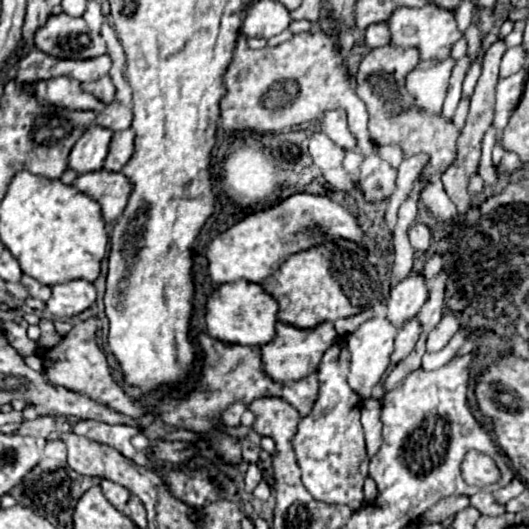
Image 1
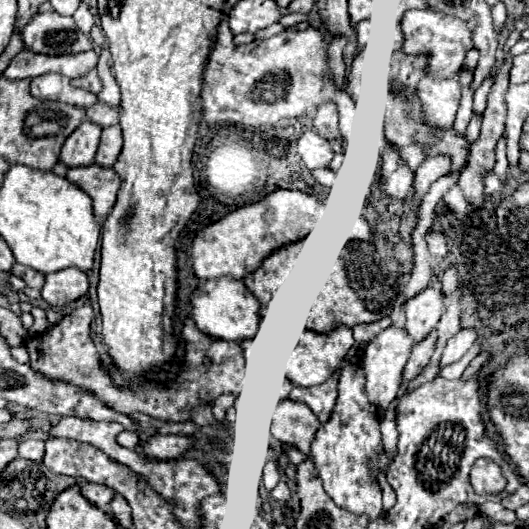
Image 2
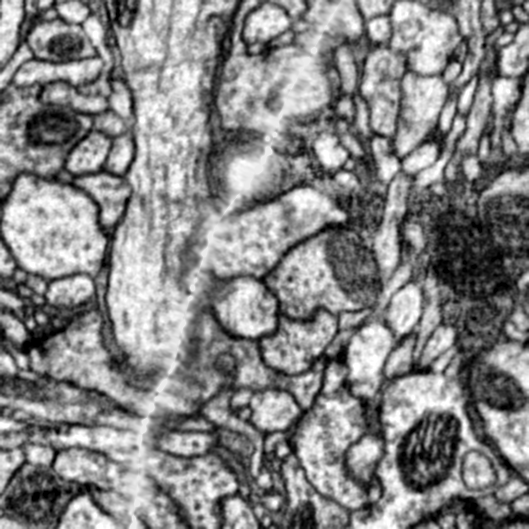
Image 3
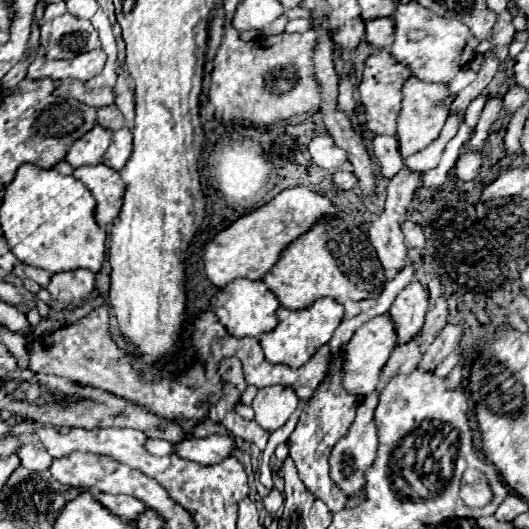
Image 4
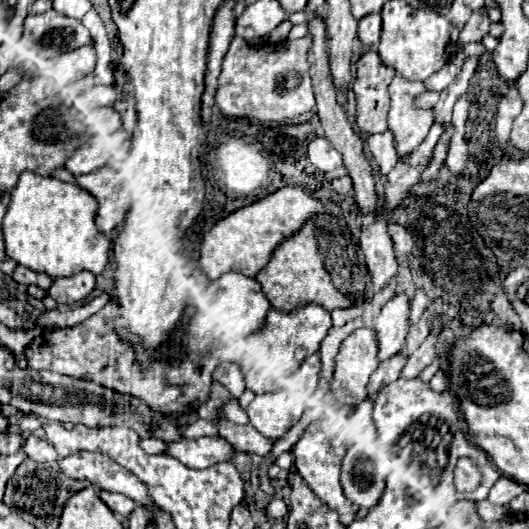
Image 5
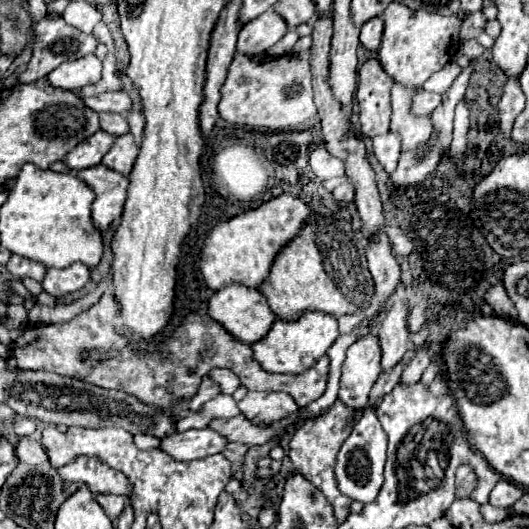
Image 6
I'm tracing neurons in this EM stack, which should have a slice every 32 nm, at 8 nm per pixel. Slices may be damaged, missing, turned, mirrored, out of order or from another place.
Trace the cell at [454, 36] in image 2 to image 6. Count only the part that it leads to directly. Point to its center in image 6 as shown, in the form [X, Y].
[415, 46]

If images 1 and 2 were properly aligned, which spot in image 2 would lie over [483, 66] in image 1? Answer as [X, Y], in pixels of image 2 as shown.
[494, 75]

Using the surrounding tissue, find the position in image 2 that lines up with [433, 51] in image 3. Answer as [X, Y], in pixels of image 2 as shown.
[444, 59]

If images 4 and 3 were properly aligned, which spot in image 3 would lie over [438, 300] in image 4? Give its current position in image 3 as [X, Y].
[429, 305]

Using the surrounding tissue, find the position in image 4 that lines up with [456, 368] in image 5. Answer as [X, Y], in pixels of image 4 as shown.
[471, 368]

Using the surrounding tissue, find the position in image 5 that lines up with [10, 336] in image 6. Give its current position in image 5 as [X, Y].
[19, 340]

